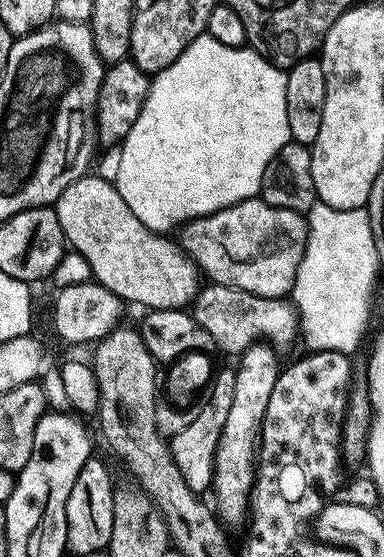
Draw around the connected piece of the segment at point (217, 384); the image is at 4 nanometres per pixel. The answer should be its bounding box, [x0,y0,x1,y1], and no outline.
[168,370,235,493]

